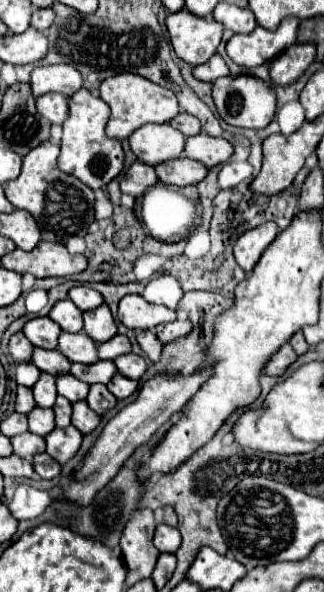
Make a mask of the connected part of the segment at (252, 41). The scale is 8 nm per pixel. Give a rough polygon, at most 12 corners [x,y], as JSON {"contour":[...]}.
{"contour":[[298,18],[274,32],[234,34],[226,52],[240,66],[266,64],[296,42]]}

